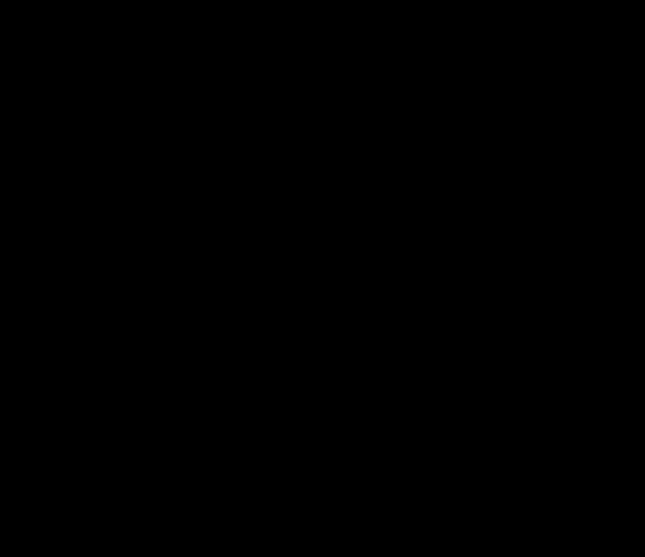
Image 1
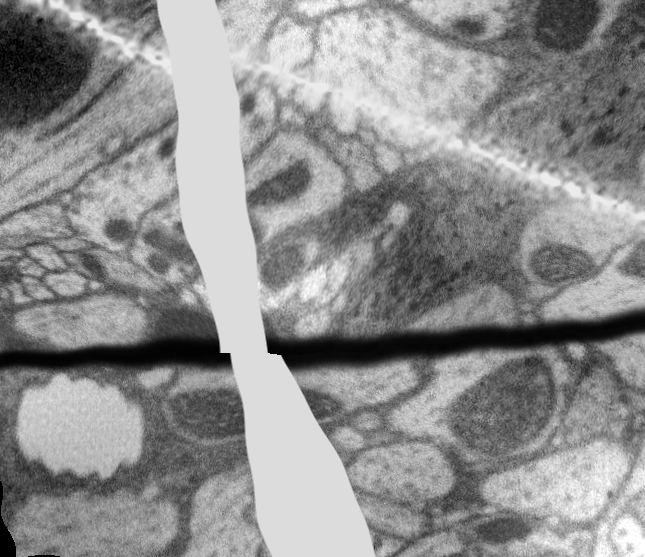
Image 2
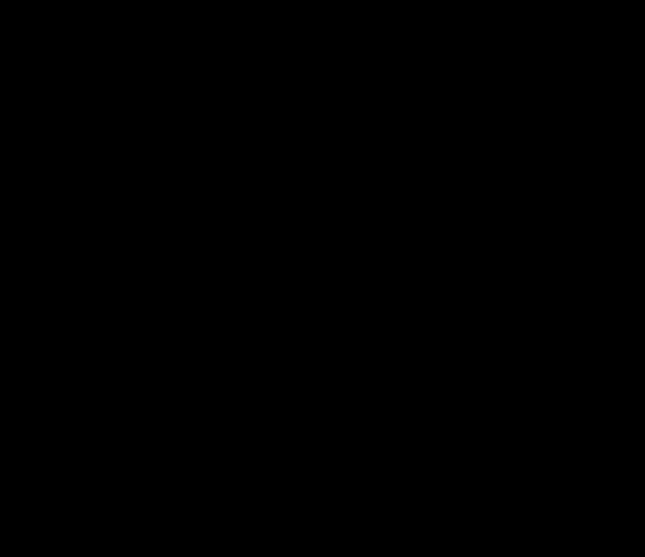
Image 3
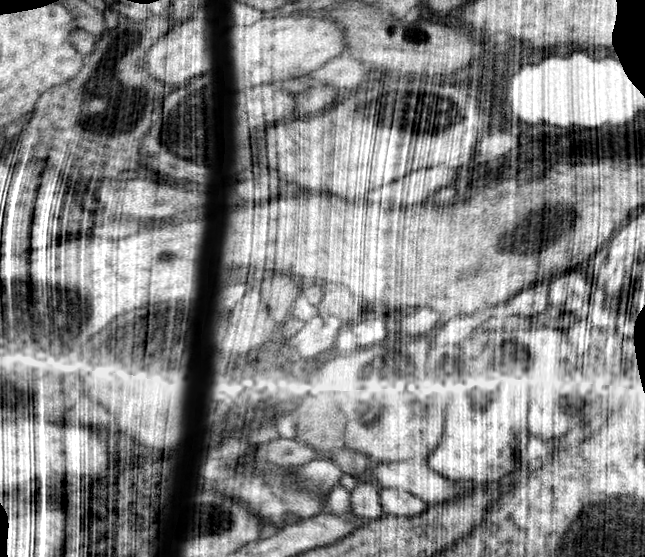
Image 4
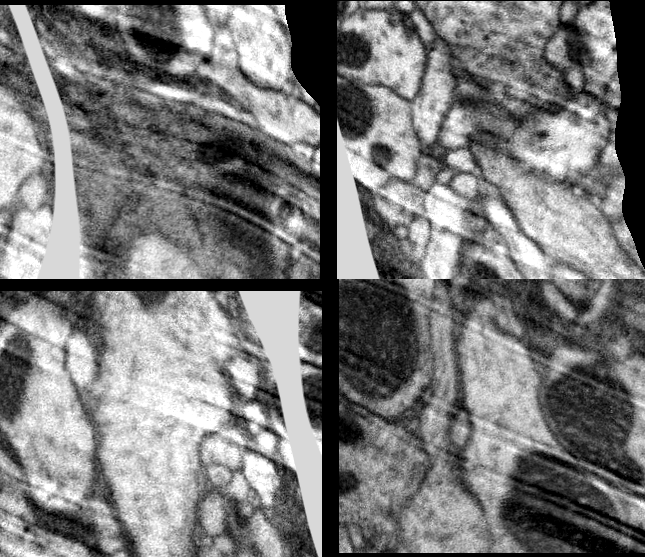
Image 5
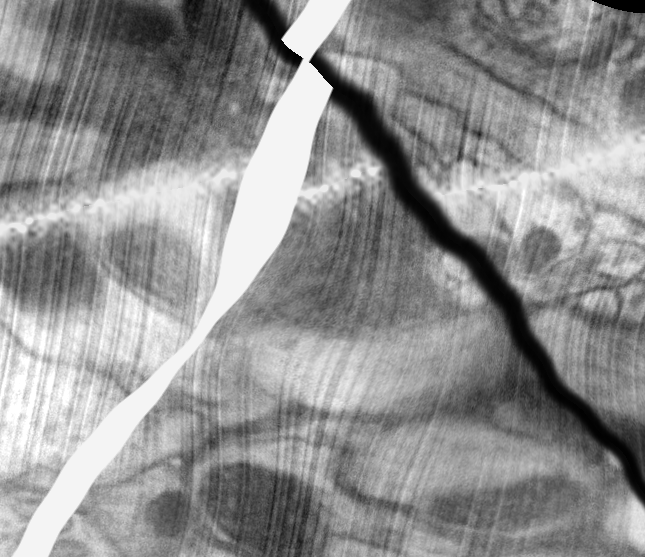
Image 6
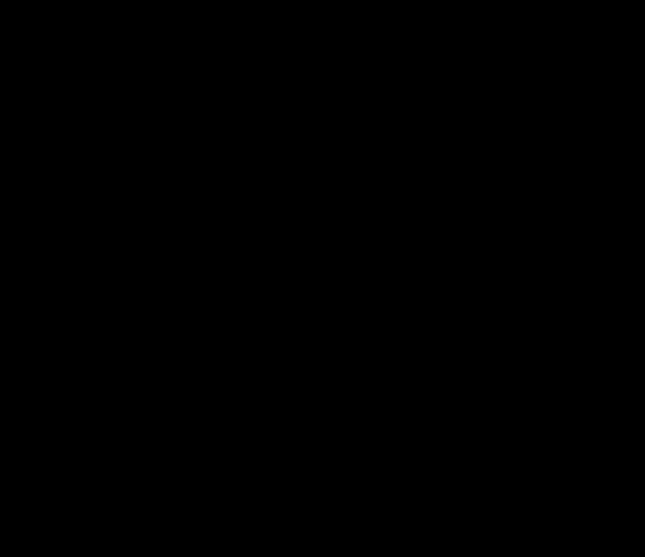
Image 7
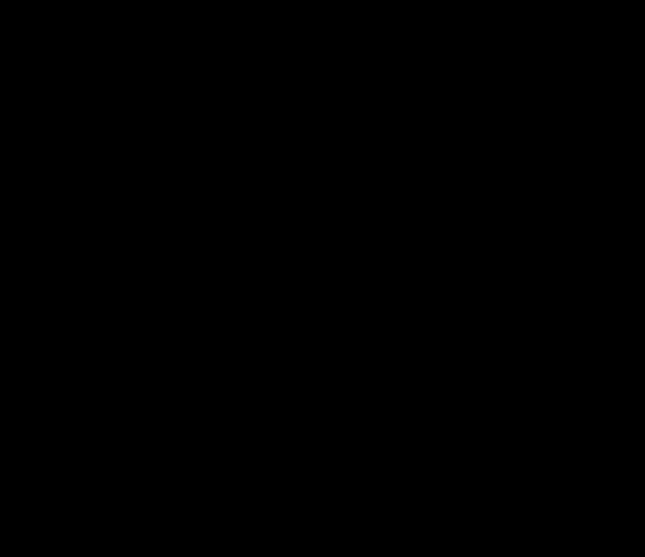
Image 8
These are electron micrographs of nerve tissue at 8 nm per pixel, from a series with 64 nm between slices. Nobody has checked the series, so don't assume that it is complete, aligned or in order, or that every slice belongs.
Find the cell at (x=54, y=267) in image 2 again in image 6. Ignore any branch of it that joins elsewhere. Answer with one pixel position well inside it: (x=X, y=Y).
(x=617, y=260)

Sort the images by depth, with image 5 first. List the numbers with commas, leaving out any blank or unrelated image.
5, 4, 6, 2

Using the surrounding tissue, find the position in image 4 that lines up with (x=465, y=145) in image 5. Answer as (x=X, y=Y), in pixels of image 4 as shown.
(x=386, y=516)

